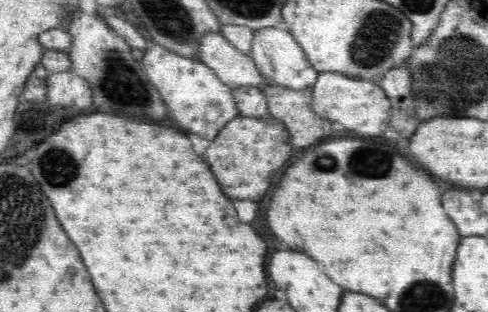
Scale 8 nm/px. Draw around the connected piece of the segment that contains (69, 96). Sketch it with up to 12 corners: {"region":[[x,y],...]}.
{"region":[[72,70],[44,80],[49,103],[91,107],[87,82]]}

